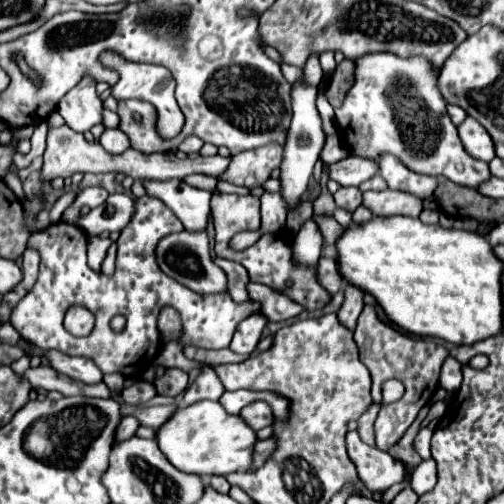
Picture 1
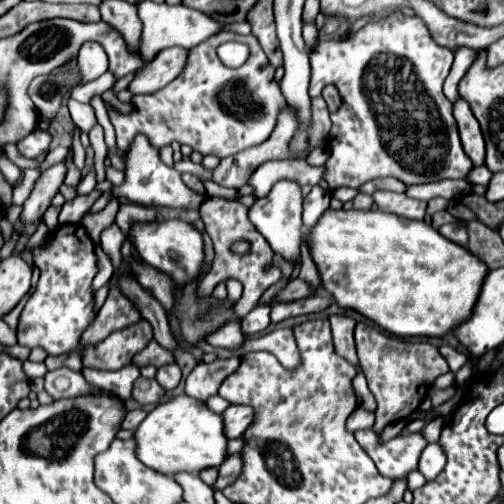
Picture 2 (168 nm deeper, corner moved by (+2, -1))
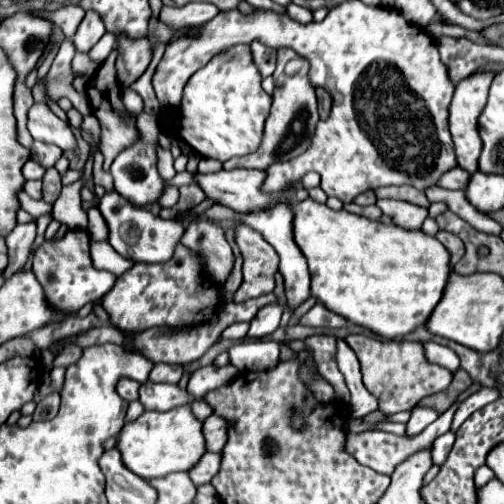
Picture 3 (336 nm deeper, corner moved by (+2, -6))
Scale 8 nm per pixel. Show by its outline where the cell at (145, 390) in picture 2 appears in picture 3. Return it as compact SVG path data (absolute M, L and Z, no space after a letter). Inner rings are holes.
M146 381L140 387L140 403L148 411L168 411L172 407L190 405L194 397L188 393L188 389L182 389L180 385L172 383L152 383Z

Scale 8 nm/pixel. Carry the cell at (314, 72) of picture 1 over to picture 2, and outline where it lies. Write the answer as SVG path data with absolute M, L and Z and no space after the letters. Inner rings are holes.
M304 24L302 36L304 36L304 42L306 42L306 46L308 46L308 52L318 46L318 30L316 30L314 24Z

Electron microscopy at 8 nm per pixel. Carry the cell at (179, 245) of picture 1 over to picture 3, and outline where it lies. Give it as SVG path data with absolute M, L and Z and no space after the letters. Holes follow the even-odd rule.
M116 191L106 193L100 203L98 209L102 213L102 217L106 219L108 231L110 231L110 245L126 259L132 259L134 263L166 263L170 259L170 255L176 249L176 243L180 241L184 227L182 223L170 219L164 221L158 215L152 215L150 211L142 209L142 207L134 207L130 205L126 199L120 199L120 195L116 195Z

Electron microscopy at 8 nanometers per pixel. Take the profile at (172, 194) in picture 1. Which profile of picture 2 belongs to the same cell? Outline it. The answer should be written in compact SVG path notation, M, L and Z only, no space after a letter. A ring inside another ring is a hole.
M136 136L132 150L128 150L124 154L124 162L126 162L126 182L116 188L116 194L122 198L128 198L130 202L142 204L142 206L160 206L160 208L174 208L174 210L198 210L200 204L204 202L204 194L194 192L192 188L188 188L180 174L176 174L174 168L168 168L160 156L158 150L152 148L148 144L148 140L144 136Z

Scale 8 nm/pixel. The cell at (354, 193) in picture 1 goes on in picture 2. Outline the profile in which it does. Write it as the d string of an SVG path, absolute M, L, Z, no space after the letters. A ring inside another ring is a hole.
M358 194L354 200L350 200L350 202L346 202L344 204L344 208L346 210L368 210L370 206L372 206L372 196L368 196L368 194Z

